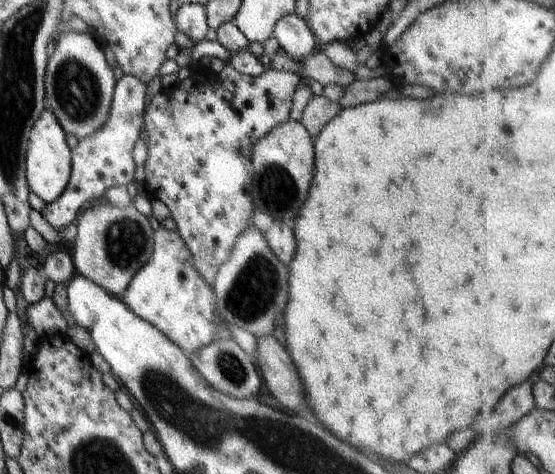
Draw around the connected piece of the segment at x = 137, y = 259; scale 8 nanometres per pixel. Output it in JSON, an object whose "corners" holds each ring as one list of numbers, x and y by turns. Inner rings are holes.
{"corners":[[99,201,83,209,76,223,77,233,70,254,77,273,120,299,136,272,152,256,154,231,148,217,132,204,127,208,118,208,106,201]]}

